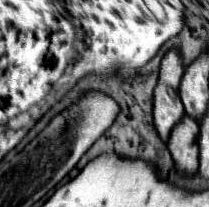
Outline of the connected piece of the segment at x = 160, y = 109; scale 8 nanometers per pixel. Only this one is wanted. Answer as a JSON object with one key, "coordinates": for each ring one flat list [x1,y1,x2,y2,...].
{"coordinates":[[169,49,159,65,159,81,155,87,155,127,161,139,167,141,175,123,185,115,183,103,179,99,179,81,183,75,183,59,177,49]]}

